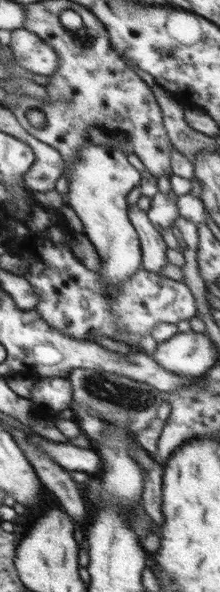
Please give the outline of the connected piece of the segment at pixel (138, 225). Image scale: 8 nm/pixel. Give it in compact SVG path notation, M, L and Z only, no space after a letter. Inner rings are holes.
M137 203L128 207L128 217L138 233L140 248L142 249L141 269L159 274L168 263L166 254L168 247L163 236Z

